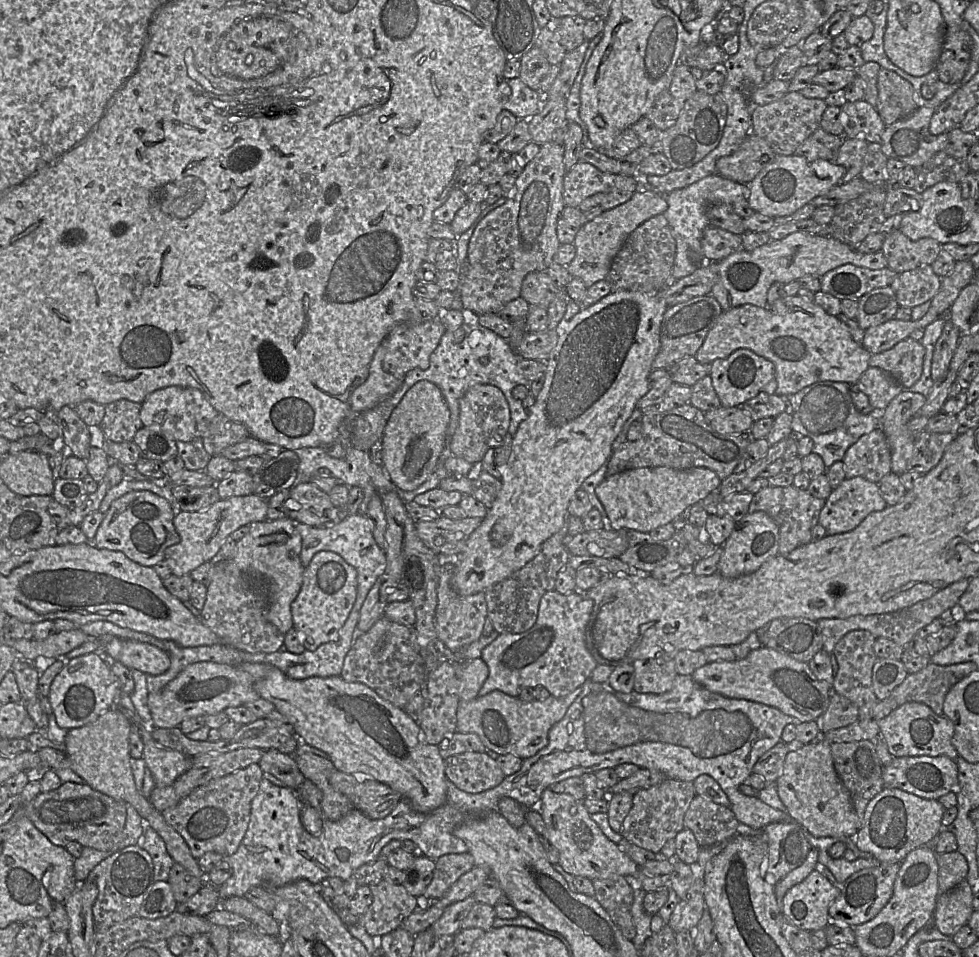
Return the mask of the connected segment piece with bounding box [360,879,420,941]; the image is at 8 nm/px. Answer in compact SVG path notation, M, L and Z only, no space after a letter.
M385 879L369 887L373 900L364 914L360 916L360 923L364 926L368 934L378 941L381 936L401 926L403 921L415 910L420 898L409 894L402 884L396 885Z

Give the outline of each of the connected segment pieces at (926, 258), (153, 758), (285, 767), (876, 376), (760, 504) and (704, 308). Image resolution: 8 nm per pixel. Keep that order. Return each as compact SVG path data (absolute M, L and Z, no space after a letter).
M898 229L885 237L881 252L888 261L888 267L901 274L922 266L932 265L941 252L941 244L932 238L911 240Z
M120 694L120 705L132 714L131 723L136 725L143 742L143 759L150 770L156 787L171 785L179 776L188 770L191 757L176 750L158 745L151 733L151 727L145 724L137 713L130 696Z
M275 749L264 750L259 761L263 773L270 773L284 783L284 787L298 793L298 786L305 777L297 767L294 755Z
M869 367L858 381L861 391L868 398L874 411L884 411L889 403L904 389L889 373Z
M769 485L753 495L748 513L763 511L775 521L779 529L778 554L786 555L812 541L812 529L818 524L824 504L824 499L814 497L807 490L801 490L793 485L785 487Z
M713 295L695 297L668 307L660 327L660 348L652 363L653 370L668 369L678 361L695 357L722 312L720 303Z

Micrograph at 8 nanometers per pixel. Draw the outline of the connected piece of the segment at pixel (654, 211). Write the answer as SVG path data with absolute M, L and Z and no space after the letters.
M639 180L637 191L628 201L610 210L605 210L579 229L573 242L576 255L567 265L569 274L574 278L581 279L587 288L598 281L605 280L613 258L628 236L646 220L664 214L667 207L665 194L642 189Z

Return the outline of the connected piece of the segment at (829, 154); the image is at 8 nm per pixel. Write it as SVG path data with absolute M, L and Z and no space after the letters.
M819 128L796 149L795 155L810 161L824 159L835 162L842 141L841 136L830 134Z

